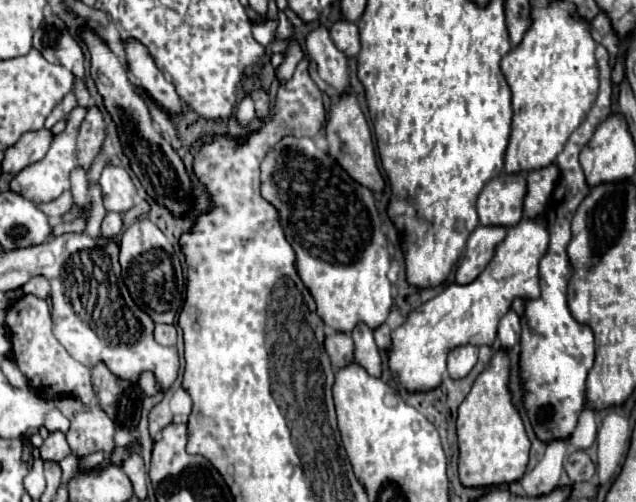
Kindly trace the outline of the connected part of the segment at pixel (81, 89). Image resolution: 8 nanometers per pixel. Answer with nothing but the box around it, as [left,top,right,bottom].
[75,81,89,109]

